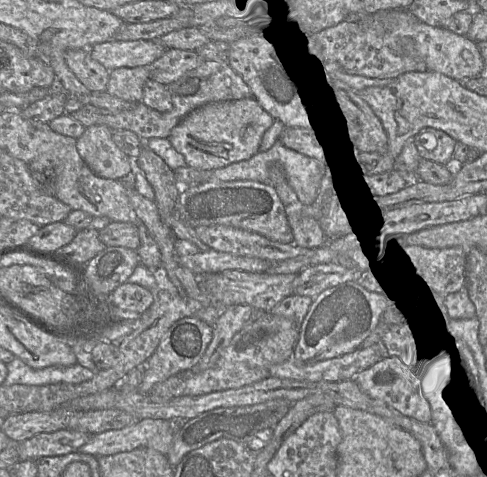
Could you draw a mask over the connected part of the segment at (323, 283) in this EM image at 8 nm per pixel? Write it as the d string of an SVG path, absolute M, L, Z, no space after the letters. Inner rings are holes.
M330 262L305 267L296 274L292 294L314 298L327 288L355 277L355 271Z

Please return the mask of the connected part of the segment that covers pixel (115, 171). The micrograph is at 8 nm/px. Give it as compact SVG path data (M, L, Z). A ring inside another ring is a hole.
M106 125L86 127L85 132L77 139L76 147L82 159L100 177L123 179L135 169L133 159L118 148L112 138L112 129Z

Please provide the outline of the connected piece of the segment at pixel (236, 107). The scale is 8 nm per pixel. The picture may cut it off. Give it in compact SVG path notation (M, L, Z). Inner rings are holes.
M252 98L207 103L186 115L168 136L173 148L183 155L186 165L213 170L247 160L256 154L264 133L274 119Z

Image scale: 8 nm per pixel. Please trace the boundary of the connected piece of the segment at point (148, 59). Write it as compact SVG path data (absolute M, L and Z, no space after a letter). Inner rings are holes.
M109 40L89 48L91 57L108 71L121 67L148 67L167 50L157 40Z

